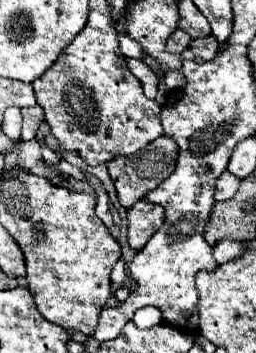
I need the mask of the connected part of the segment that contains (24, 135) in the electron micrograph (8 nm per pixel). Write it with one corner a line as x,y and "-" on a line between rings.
39,104
31,106
31,108
21,108
23,114
23,130
21,130
21,140
33,140
39,124
43,122
43,108

